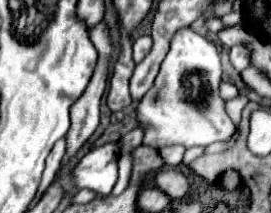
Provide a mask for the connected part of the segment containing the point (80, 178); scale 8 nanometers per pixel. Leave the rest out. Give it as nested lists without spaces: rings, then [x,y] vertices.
[[[104,144],[90,150],[72,170],[74,186],[88,188],[98,196],[108,196],[118,180],[118,144]]]

